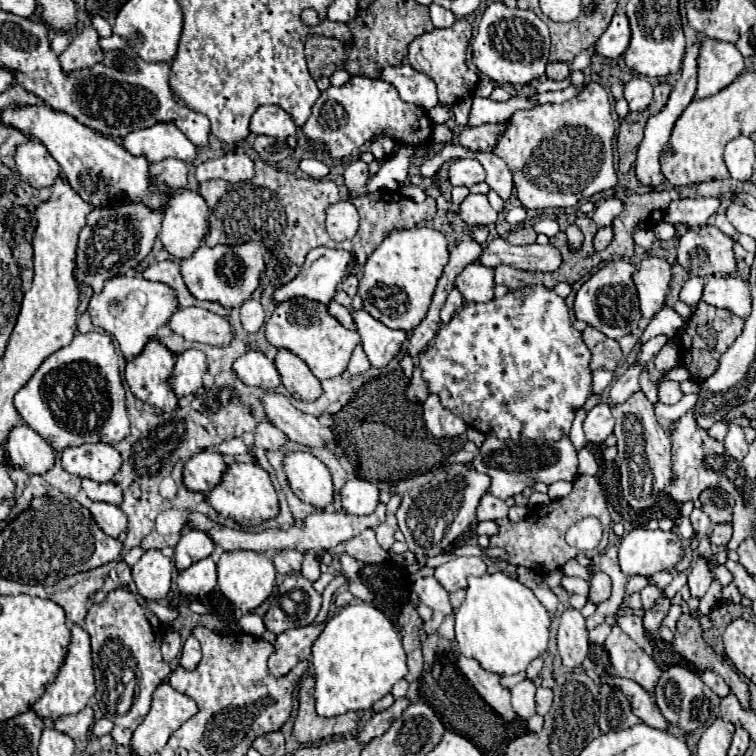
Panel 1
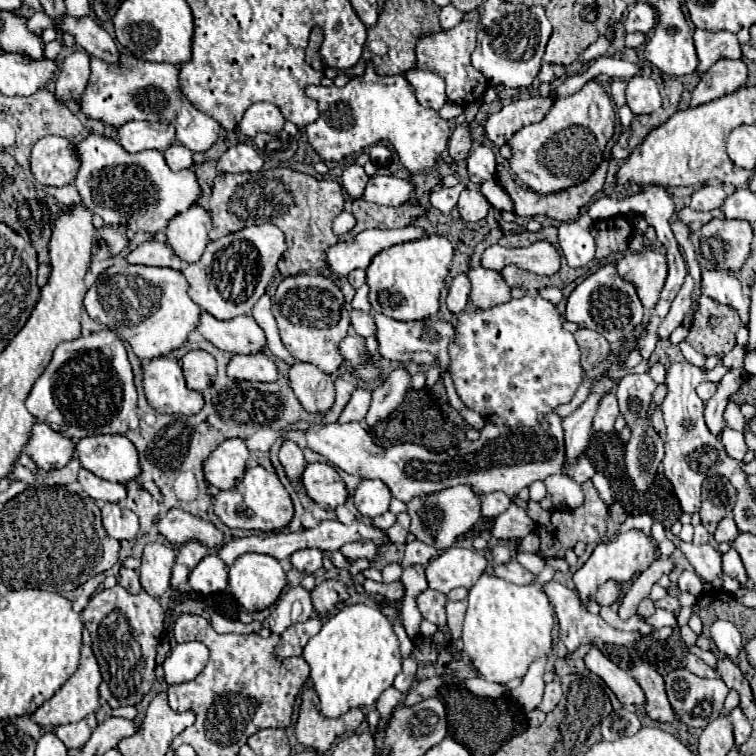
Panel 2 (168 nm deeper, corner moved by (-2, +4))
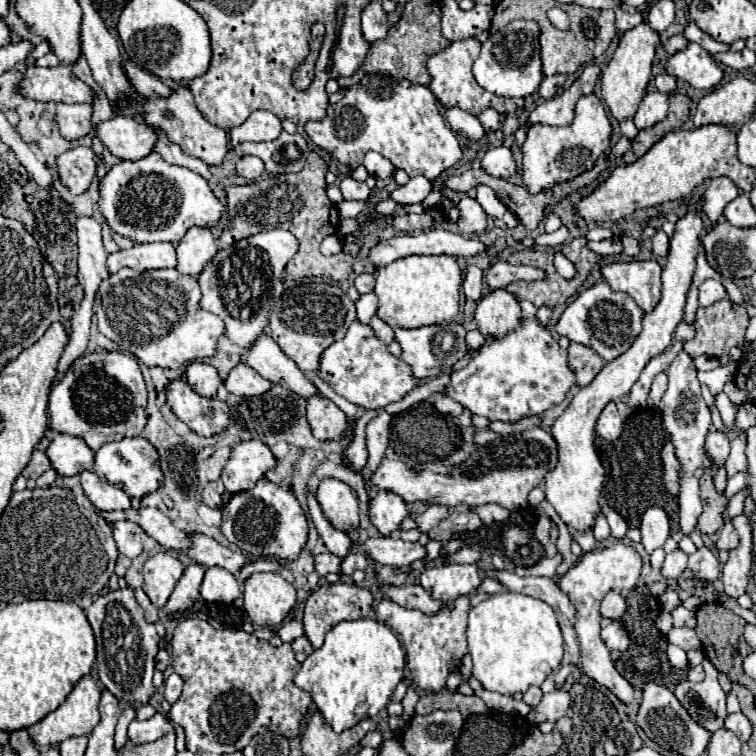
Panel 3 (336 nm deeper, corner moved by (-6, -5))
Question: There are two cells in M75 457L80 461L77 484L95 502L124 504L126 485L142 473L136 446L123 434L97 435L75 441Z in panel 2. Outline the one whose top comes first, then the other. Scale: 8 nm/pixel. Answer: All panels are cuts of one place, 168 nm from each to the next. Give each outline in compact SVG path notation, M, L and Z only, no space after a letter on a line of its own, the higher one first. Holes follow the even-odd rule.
M123 434L97 435L75 441L75 457L94 475L127 485L142 473L136 446Z
M81 467L78 472L77 484L82 484L81 492L95 500L95 502L111 502L124 504L127 498L126 485L108 482L104 478L100 478L90 470Z

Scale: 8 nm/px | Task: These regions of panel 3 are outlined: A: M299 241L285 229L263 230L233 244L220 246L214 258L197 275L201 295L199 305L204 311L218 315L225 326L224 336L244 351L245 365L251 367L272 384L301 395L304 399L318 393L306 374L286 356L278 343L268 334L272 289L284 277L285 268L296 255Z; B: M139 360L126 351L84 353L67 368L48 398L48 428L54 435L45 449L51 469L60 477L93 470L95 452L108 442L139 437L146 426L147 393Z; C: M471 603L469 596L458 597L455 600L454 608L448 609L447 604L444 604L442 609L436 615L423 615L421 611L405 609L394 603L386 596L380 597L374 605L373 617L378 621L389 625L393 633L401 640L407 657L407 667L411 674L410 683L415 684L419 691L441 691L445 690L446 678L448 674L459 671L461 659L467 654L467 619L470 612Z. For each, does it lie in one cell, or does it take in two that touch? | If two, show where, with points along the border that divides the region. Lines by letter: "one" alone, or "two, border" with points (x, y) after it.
A: two, border (266, 331), (263, 331), (242, 350)
B: two, border (54, 434), (56, 432), (64, 432), (77, 436), (94, 452)
C: one

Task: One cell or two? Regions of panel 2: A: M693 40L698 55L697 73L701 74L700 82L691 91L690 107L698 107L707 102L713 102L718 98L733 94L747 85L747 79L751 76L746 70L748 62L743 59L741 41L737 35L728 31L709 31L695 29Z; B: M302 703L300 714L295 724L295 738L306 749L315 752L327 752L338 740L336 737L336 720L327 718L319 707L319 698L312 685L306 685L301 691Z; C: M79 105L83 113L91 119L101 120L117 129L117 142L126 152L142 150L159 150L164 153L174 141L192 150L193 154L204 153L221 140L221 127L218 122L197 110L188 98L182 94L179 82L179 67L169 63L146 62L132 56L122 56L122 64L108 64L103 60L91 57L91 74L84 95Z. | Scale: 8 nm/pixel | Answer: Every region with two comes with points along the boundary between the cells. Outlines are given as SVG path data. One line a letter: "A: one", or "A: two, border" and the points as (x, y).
A: two, border (742, 59), (719, 58), (701, 74)
B: one
C: two, border (117, 129), (126, 121), (166, 122), (174, 128), (175, 140)

